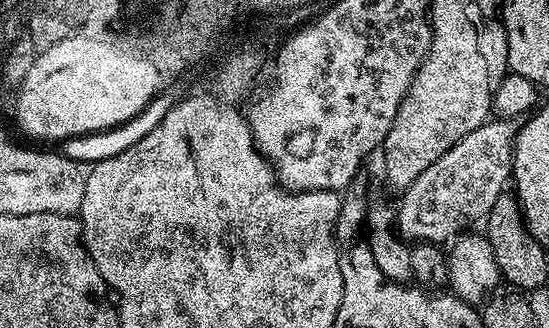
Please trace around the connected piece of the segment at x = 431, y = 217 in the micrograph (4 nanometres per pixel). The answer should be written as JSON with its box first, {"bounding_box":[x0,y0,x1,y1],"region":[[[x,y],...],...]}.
{"bounding_box":[395,118,517,245],"region":[[[492,118],[482,123],[473,133],[461,137],[449,153],[437,157],[413,185],[409,185],[406,191],[398,196],[399,203],[395,207],[395,226],[404,240],[415,243],[433,243],[436,245],[446,244],[454,240],[460,233],[466,232],[475,222],[486,220],[489,209],[493,209],[493,201],[504,194],[506,185],[512,178],[511,158],[515,156],[515,137],[517,134],[517,123],[514,119]]]}

